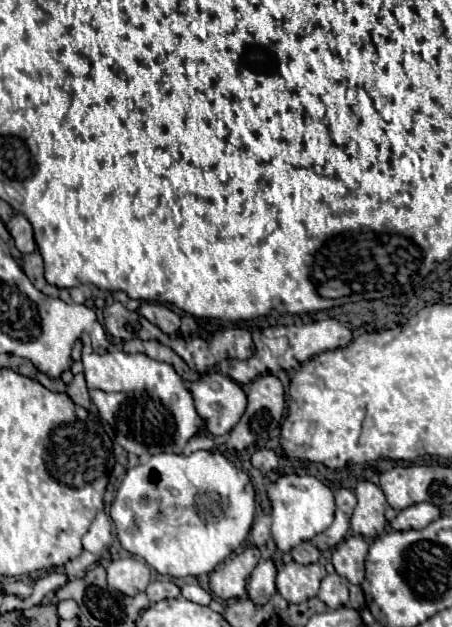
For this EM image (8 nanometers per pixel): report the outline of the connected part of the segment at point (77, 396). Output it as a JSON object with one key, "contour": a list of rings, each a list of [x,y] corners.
{"contour":[[[75,374],[73,380],[67,384],[67,394],[71,396],[71,400],[83,408],[91,408],[91,398],[89,398],[89,392],[87,392],[87,386],[85,386],[85,378],[83,374]]]}

